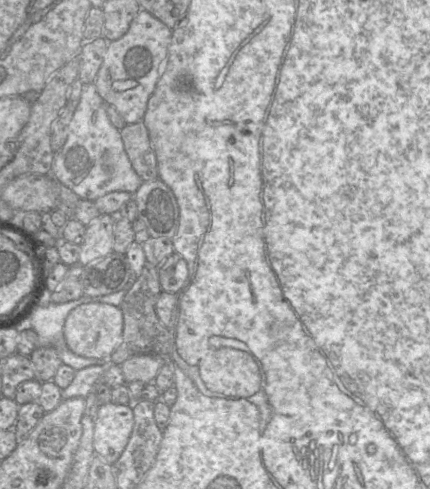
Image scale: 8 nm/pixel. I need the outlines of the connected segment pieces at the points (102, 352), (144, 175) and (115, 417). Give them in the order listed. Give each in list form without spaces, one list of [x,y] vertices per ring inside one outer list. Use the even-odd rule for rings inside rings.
[[[90,302],[74,308],[66,318],[64,337],[68,348],[85,358],[109,359],[121,342],[123,313],[121,308],[100,302]]]
[[[144,122],[126,124],[120,134],[132,167],[142,181],[159,178],[156,154]]]
[[[109,402],[99,406],[93,434],[95,454],[113,465],[125,449],[133,425],[134,414],[131,405]]]

